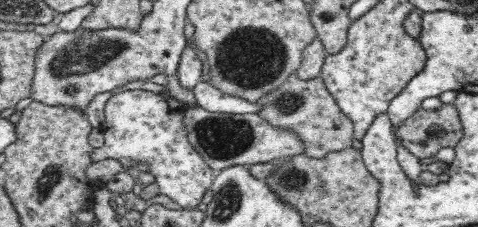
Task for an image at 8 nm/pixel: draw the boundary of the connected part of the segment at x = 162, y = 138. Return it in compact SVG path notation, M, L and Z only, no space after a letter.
M123 91L112 96L105 105L105 121L101 126L104 144L96 149L94 162L113 159L121 169L135 169L139 163L148 167L155 177L160 193L167 195L184 208L197 208L203 195L211 191L213 169L195 150L188 138L186 116L191 107L182 100L151 91Z

